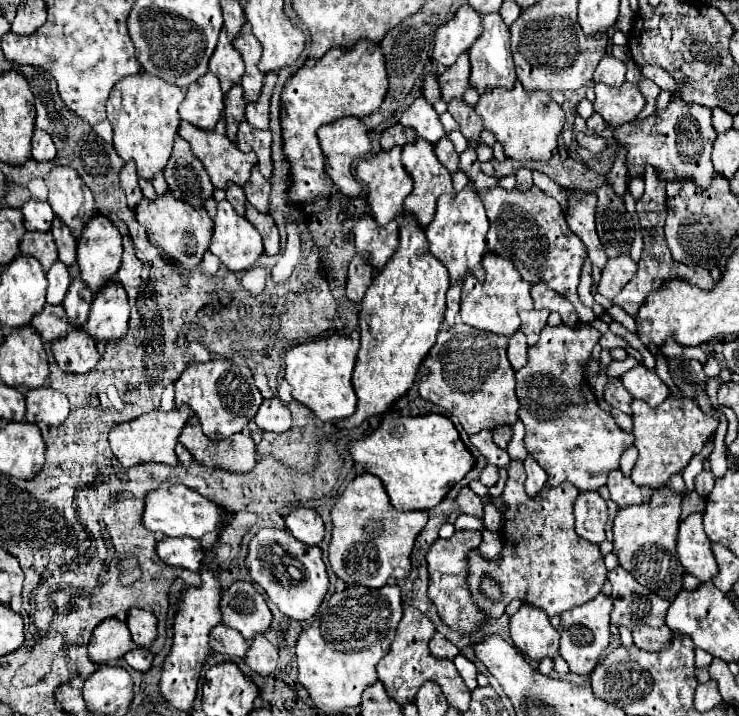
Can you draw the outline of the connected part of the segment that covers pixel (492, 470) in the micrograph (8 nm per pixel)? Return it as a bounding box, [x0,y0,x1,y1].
[479,465,497,487]

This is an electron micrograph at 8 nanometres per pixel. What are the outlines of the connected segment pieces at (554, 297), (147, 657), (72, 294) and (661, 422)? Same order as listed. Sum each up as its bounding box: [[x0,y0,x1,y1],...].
[[531,283,577,325],[123,647,153,671],[63,277,93,327],[631,397,719,489]]

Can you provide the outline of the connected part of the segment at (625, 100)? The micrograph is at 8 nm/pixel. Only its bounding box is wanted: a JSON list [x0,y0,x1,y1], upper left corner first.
[595,81,645,127]

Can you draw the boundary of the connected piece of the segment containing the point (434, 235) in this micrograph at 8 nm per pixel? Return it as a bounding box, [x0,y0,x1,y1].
[425,183,489,281]

